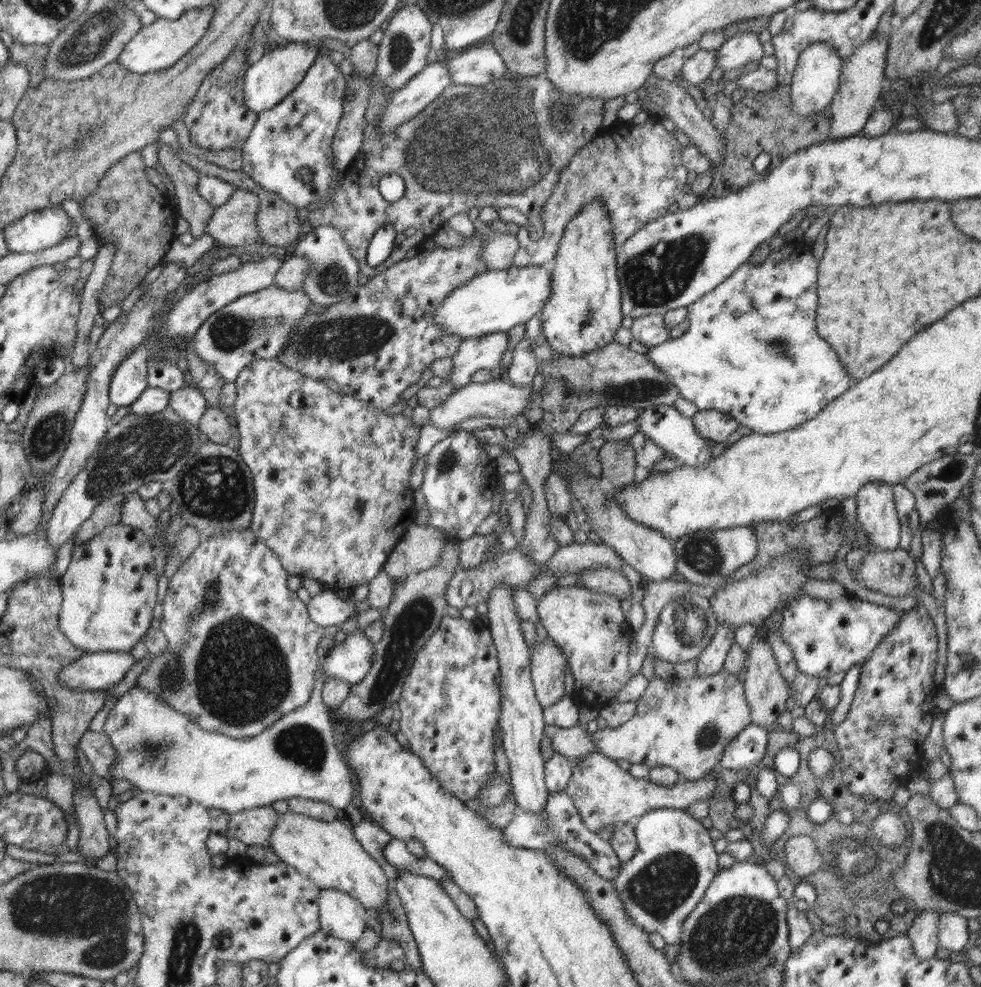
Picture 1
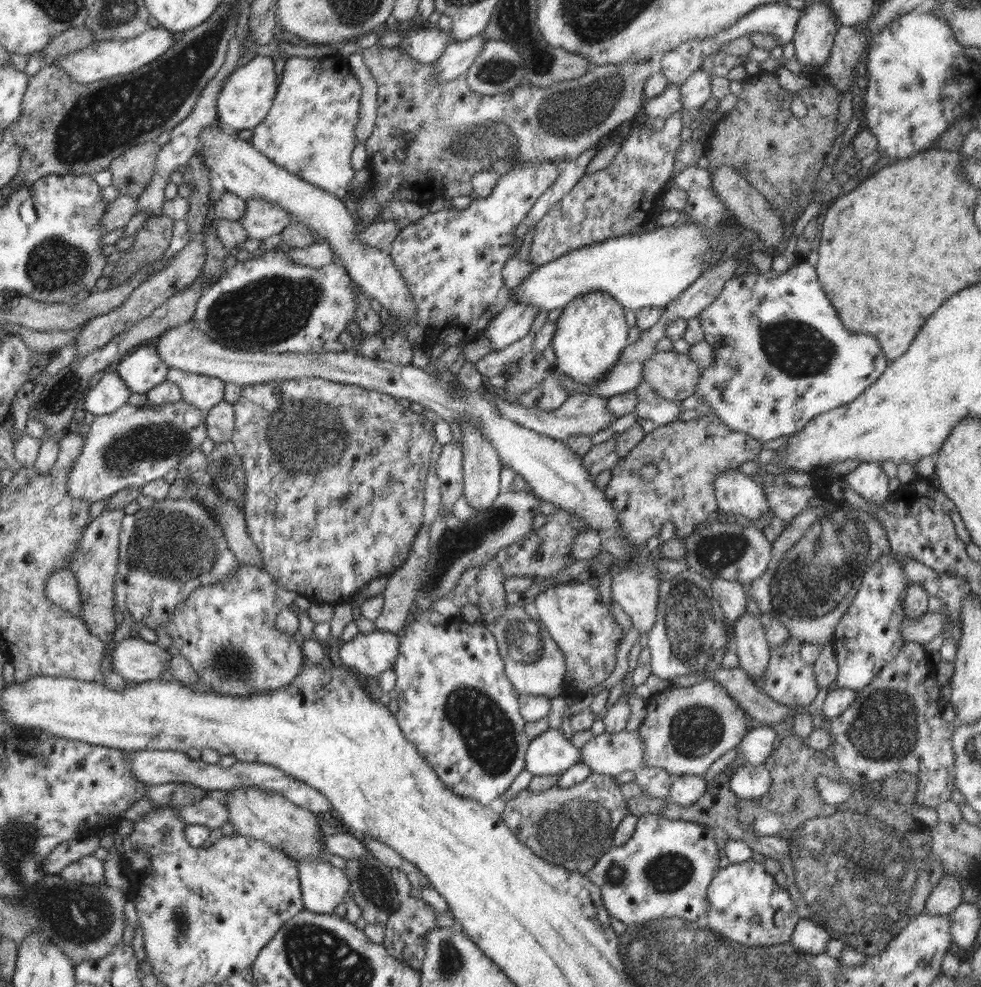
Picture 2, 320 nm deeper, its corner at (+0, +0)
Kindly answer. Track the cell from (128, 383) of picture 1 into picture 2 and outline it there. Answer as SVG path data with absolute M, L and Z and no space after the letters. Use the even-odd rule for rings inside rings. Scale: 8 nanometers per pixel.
M115 371L103 372L97 377L96 386L89 390L81 406L95 416L113 414L127 404L131 393Z

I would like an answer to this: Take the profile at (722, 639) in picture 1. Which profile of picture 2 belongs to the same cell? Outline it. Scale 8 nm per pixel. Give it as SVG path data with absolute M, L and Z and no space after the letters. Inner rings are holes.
M714 579L711 582L711 589L728 624L733 625L736 619L746 614L746 586L735 580Z

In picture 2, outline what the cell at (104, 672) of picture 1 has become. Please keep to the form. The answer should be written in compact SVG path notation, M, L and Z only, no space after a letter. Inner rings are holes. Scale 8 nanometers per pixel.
M129 637L115 644L114 649L110 653L111 670L116 671L121 678L132 683L144 683L147 681L159 680L162 673L169 670L170 652L160 643L151 644L138 637Z

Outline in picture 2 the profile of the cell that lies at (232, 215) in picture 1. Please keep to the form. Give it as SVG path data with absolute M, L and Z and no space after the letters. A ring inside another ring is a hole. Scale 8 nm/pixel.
M260 199L246 202L246 213L238 221L250 239L262 240L280 234L289 225L291 216L280 206Z

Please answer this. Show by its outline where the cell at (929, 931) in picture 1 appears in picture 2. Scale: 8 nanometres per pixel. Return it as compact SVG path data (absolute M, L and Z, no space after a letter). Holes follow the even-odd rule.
M942 875L930 897L926 900L924 913L932 916L948 917L962 903L963 886L953 876Z

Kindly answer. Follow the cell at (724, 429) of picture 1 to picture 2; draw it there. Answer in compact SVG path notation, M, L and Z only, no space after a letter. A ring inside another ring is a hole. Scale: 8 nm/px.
M715 414L698 416L694 421L678 421L656 427L615 464L611 469L612 478L604 490L605 497L615 508L621 534L634 544L644 544L652 536L660 534L665 522L672 522L675 526L674 538L683 541L711 517L719 515L714 490L717 474L738 469L745 462L756 461L761 450L760 441L749 434L732 431Z

